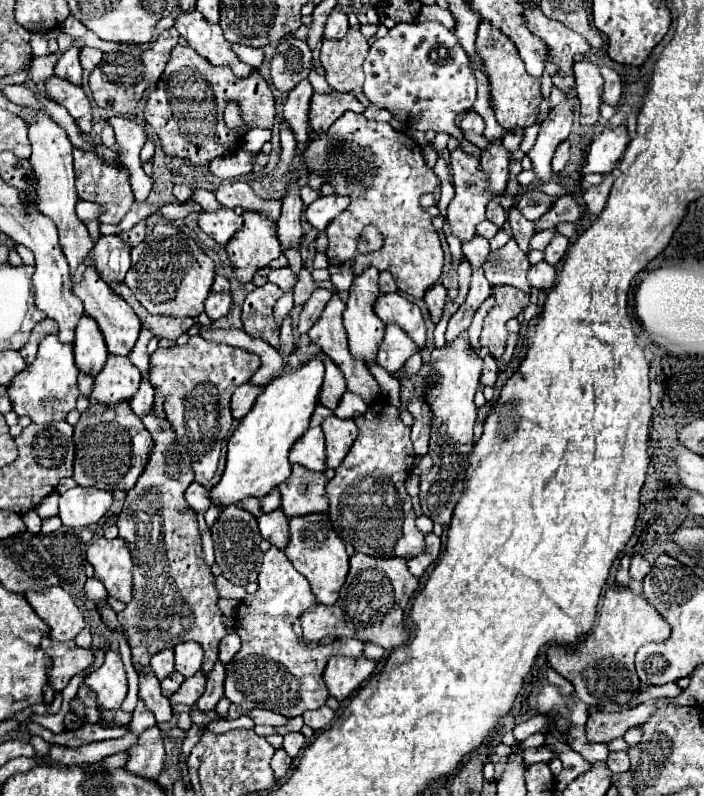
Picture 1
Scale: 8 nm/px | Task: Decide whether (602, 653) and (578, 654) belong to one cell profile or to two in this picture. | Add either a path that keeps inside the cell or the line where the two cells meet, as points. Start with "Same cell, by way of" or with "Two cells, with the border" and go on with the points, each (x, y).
Same cell, by way of (590, 657)

